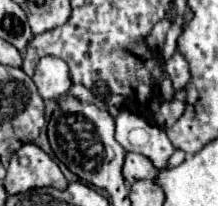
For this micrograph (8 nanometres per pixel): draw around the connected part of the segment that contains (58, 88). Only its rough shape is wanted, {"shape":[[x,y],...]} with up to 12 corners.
{"shape":[[38,60],[32,80],[40,96],[58,100],[72,86],[66,62]]}

